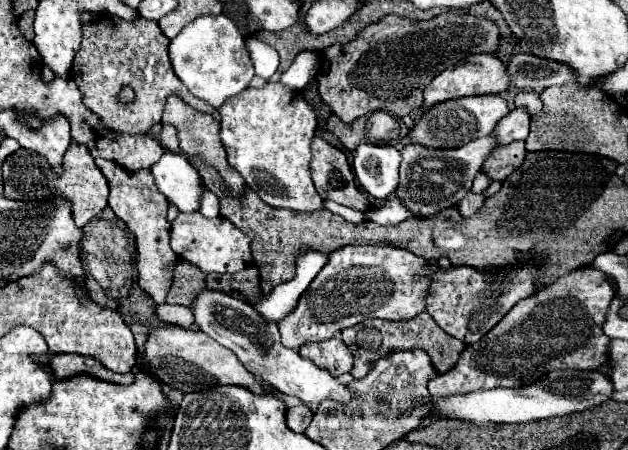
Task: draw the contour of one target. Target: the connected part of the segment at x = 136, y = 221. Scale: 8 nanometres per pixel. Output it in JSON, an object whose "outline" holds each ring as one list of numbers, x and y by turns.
{"outline":[[96,159,96,165,104,173,110,185,110,197,108,205,120,217,128,229,136,235,136,249,138,249,138,285,152,295,154,303,164,303,166,295,172,287,172,273,178,257,170,249,170,223,166,219,168,213,168,201,164,195,160,195,158,187,154,185,152,173,148,169,132,171,120,167,118,163,112,163,108,159]]}

